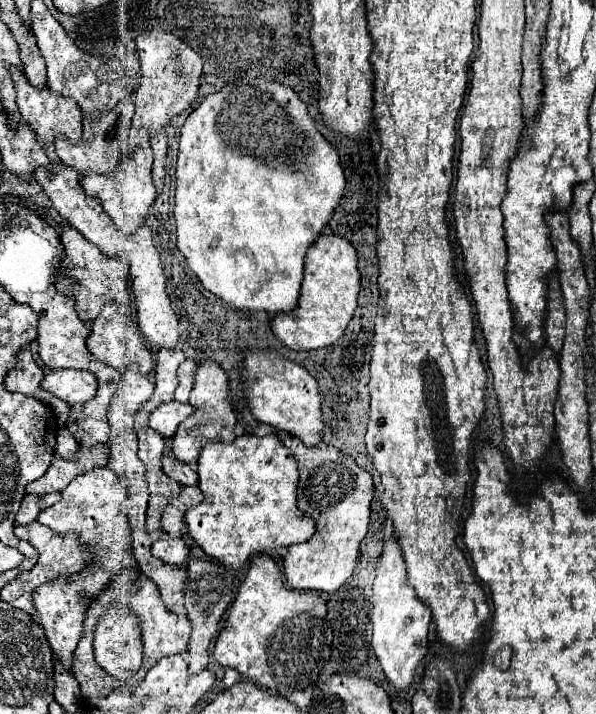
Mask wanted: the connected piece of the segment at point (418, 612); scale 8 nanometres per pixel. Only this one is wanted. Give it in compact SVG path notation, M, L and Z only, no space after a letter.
M393 537L387 541L383 555L379 557L371 603L373 603L373 611L371 611L373 651L381 663L385 677L393 683L393 687L399 691L409 691L427 653L431 615L429 609L419 601L415 591L405 581L405 563L401 557L401 549L399 545L395 545Z

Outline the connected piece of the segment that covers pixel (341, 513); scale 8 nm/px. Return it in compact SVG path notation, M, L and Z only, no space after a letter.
M299 443L295 459L299 463L297 507L303 515L315 519L317 527L307 543L287 547L287 555L283 557L287 585L291 589L335 593L353 575L359 557L359 543L367 535L373 479L355 463L353 457L325 443L315 447Z

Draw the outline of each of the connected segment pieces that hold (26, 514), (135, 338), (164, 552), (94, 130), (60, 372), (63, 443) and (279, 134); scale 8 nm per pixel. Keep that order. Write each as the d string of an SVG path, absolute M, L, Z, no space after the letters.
M27 493L27 495L23 497L23 501L21 501L21 509L17 511L15 523L17 523L17 525L27 525L27 523L37 521L37 515L41 513L39 501L41 501L39 495L29 495L29 493Z
M111 307L115 311L105 311L103 315L99 315L95 321L93 321L93 327L91 327L91 333L87 337L87 349L103 363L107 365L113 365L119 373L123 373L131 363L137 363L139 365L139 371L143 375L147 375L151 369L153 369L153 357L151 353L147 351L145 343L141 341L139 333L135 331L135 323L133 323L133 317L127 317L127 313L123 313L117 307Z
M161 533L159 539L153 543L151 553L171 565L183 565L187 559L187 545L181 537L171 537L169 533Z
M121 101L109 113L87 115L89 119L99 119L99 121L83 121L83 137L79 143L71 145L71 141L63 137L55 139L55 151L59 159L65 165L75 167L79 173L111 173L117 167L117 163L128 154L129 125L133 111L135 111L133 101Z
M55 369L45 375L41 387L61 401L75 405L85 403L95 397L97 393L97 377L89 371L75 371L75 369Z
M65 427L59 429L55 455L61 457L61 459L65 459L65 461L75 461L75 459L77 459L77 451L79 451L79 445L77 445L77 441L73 439L73 435L71 435Z
M251 79L227 83L221 91L207 95L181 127L175 175L177 249L201 285L241 311L293 313L299 301L305 253L331 221L345 189L339 155L317 131L297 93L281 83Z

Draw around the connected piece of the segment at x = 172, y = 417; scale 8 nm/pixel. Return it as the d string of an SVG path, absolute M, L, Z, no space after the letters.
M171 401L171 403L163 403L159 405L151 417L149 417L149 425L163 437L173 437L179 423L183 419L187 419L193 413L193 407L189 403L179 403L179 401Z

